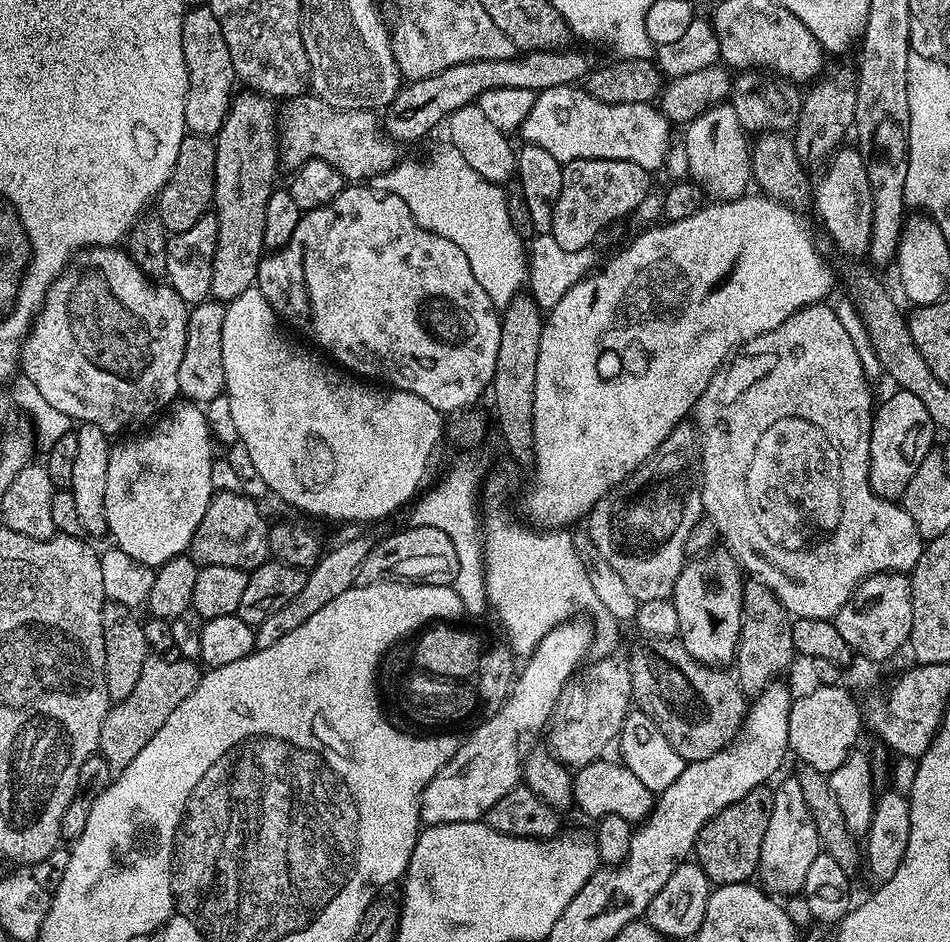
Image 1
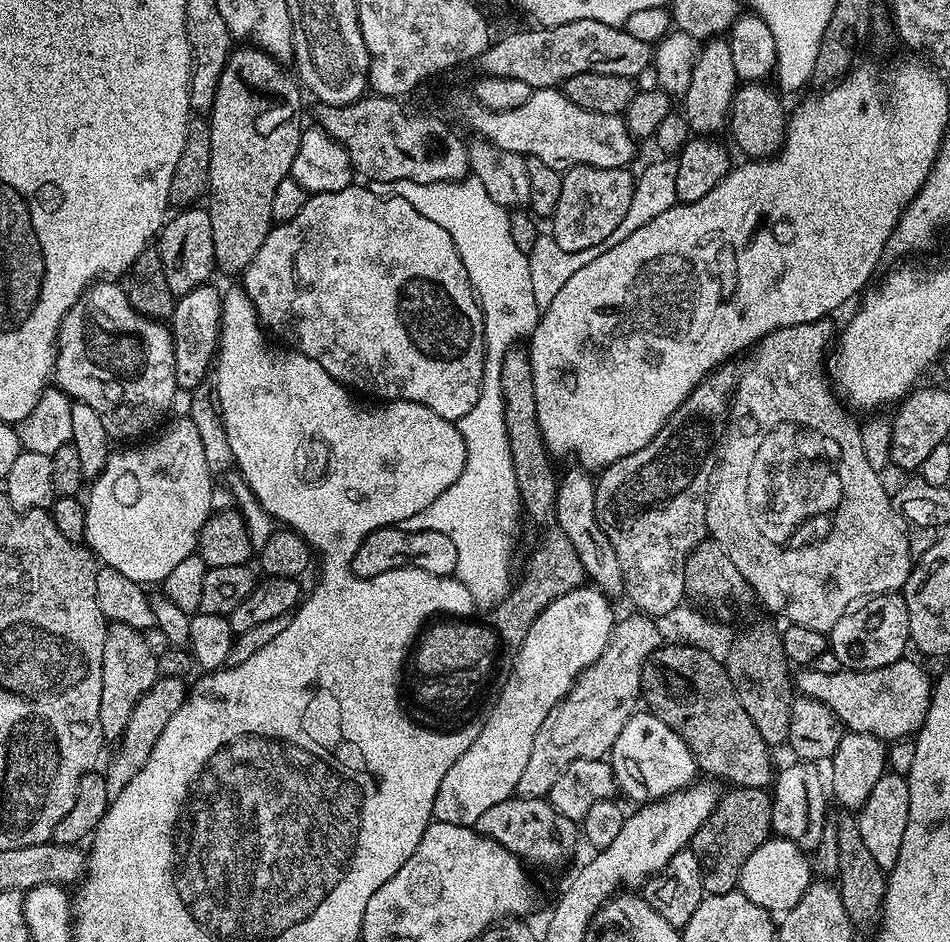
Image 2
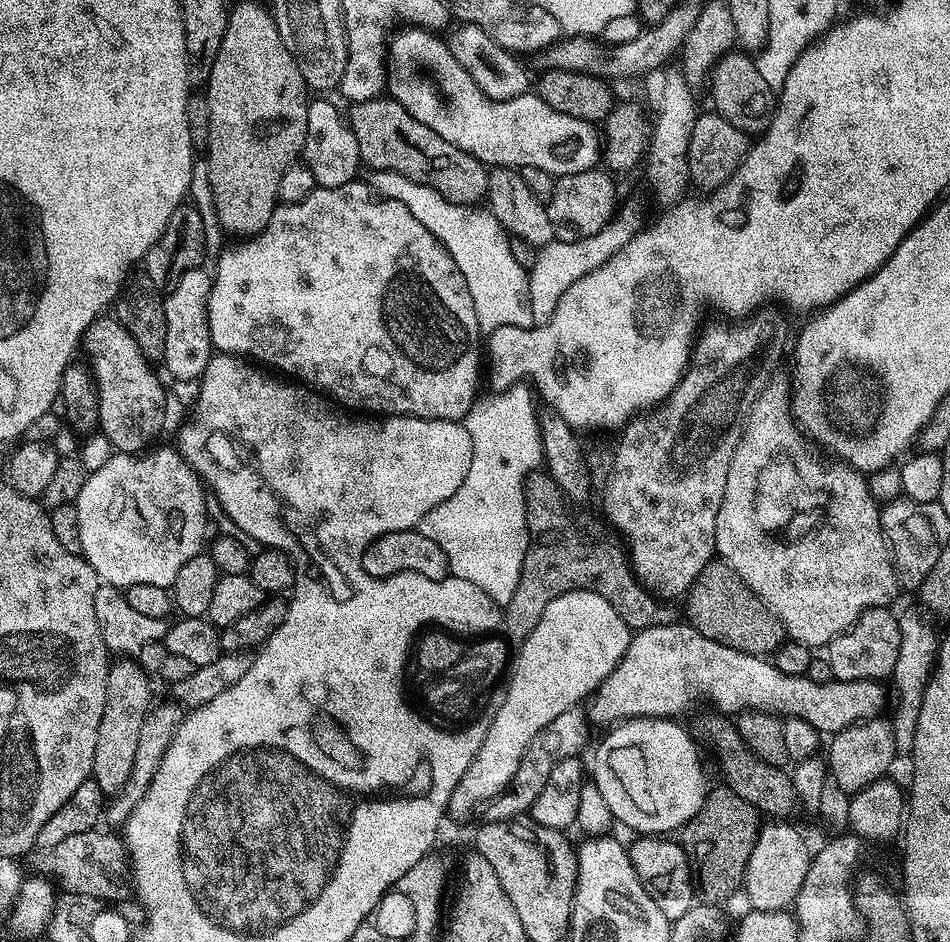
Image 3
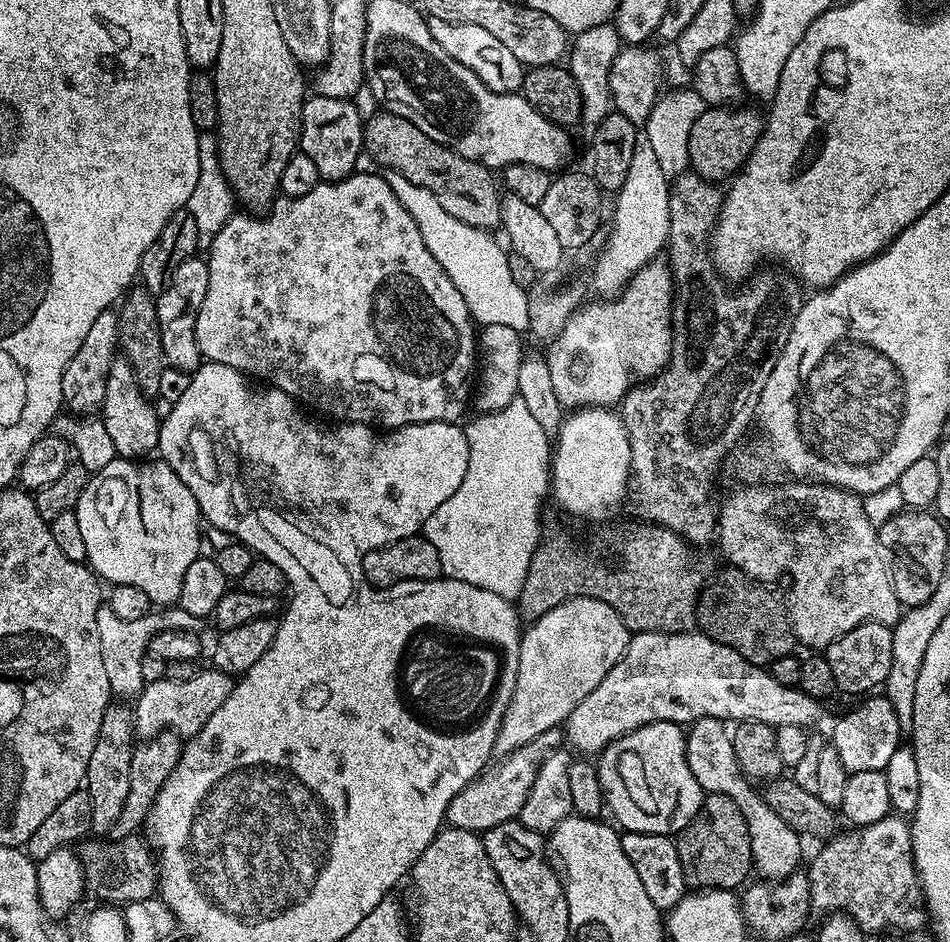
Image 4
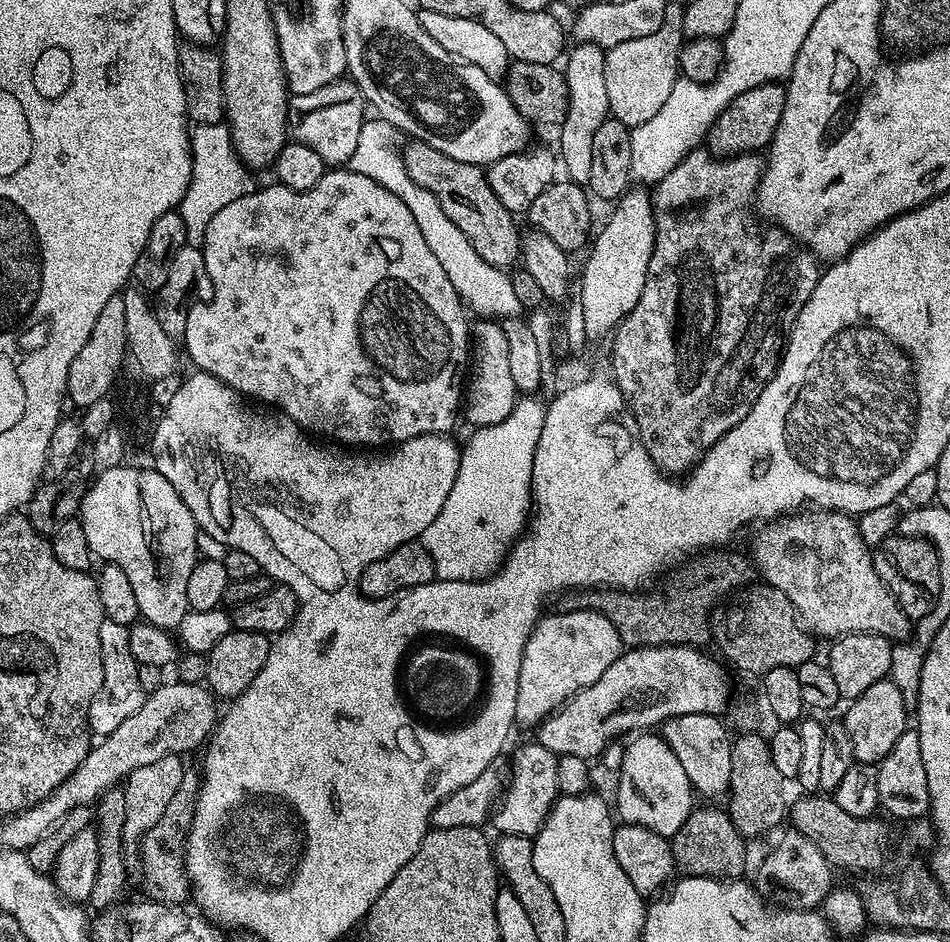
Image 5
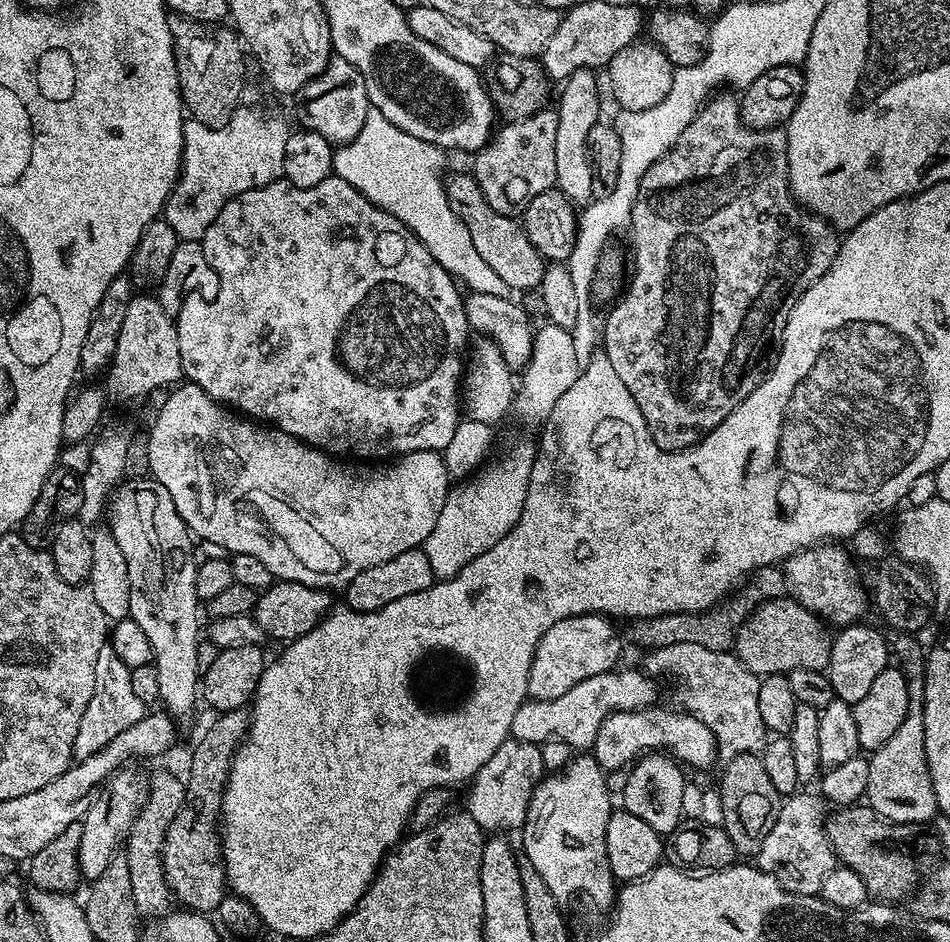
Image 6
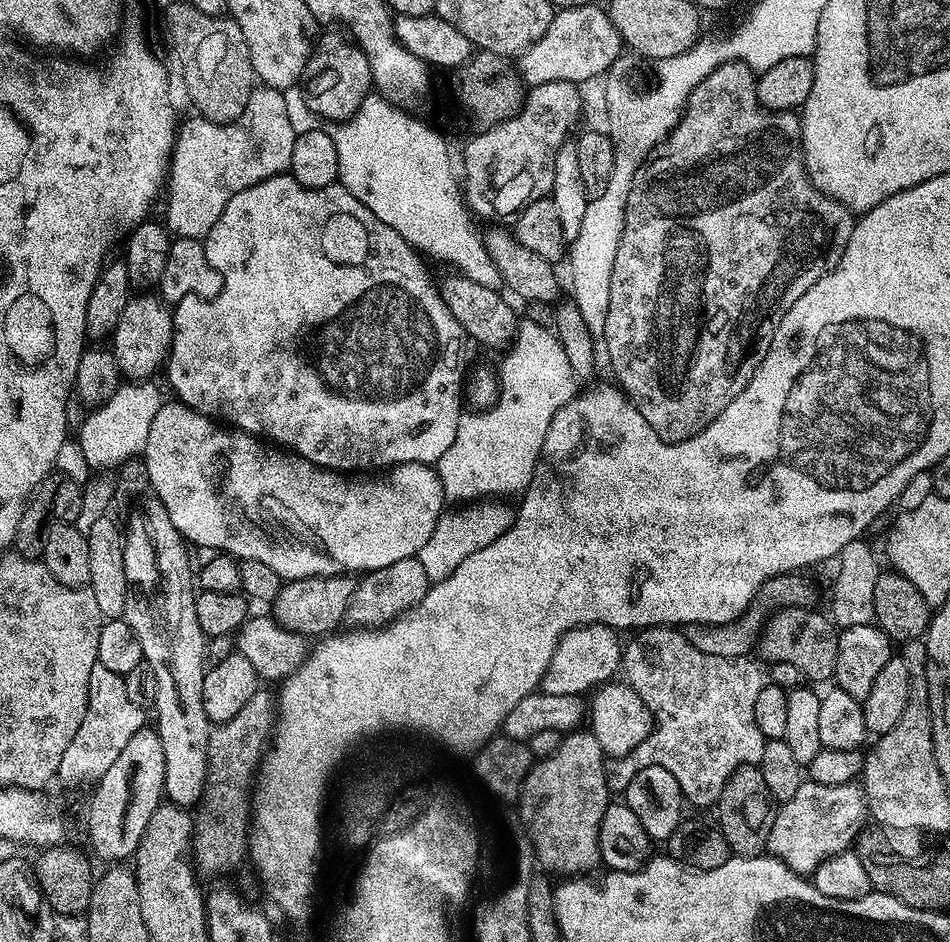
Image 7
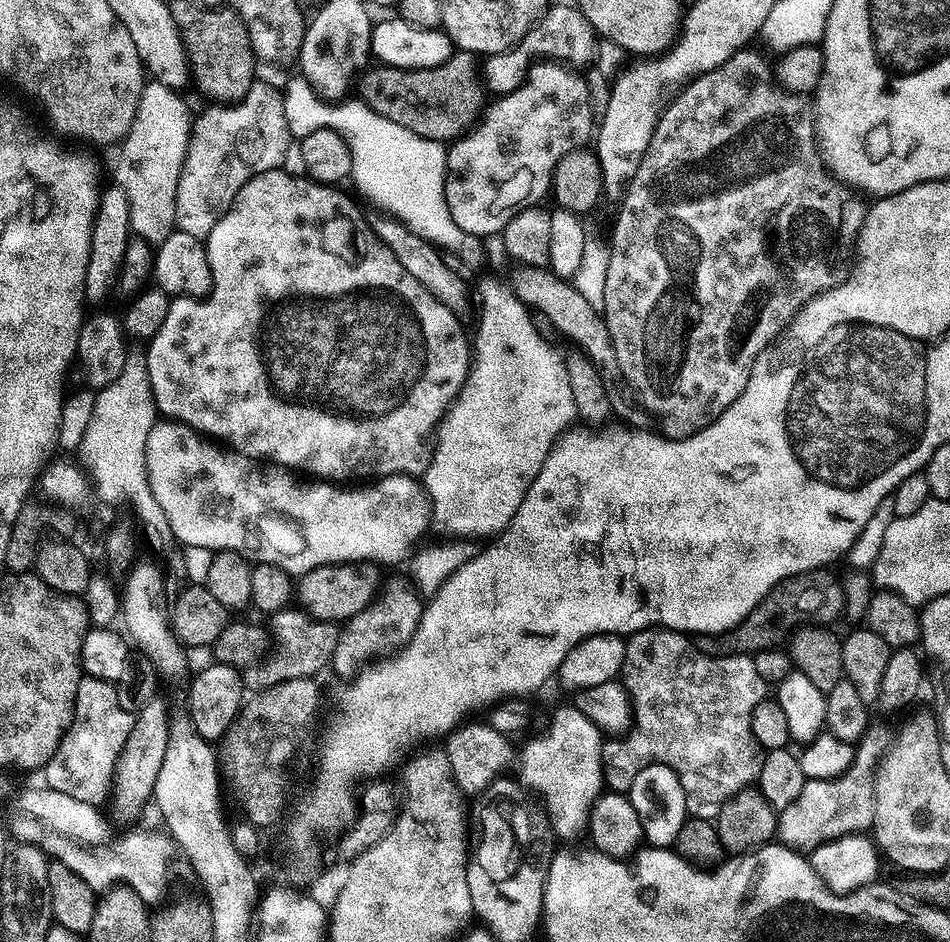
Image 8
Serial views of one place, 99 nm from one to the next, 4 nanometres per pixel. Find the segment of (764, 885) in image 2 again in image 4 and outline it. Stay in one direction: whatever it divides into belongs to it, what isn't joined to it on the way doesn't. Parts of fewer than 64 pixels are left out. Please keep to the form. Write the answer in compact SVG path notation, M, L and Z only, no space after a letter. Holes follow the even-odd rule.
M709 716L692 722L685 735L686 760L694 778L706 794L726 794L742 810L743 818L750 831L751 854L755 871L770 882L784 880L799 869L802 856L802 838L800 834L787 826L786 822L769 804L746 776L741 772L734 754L733 742L725 723Z

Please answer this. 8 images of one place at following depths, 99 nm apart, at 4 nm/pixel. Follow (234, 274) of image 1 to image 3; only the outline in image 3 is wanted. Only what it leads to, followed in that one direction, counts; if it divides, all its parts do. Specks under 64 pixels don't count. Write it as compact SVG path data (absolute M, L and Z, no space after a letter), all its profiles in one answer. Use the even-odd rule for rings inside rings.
M244 2L229 11L226 34L222 46L218 46L218 58L214 58L214 66L210 66L206 99L210 110L206 167L220 231L229 237L256 236L268 225L278 207L276 195L282 174L301 159L310 103L310 89L302 78L302 70L298 70L298 62L294 62L290 50L286 50L276 20L265 5L263 8L260 4Z

